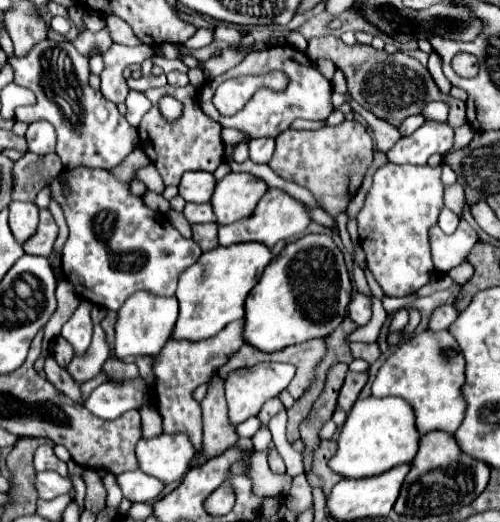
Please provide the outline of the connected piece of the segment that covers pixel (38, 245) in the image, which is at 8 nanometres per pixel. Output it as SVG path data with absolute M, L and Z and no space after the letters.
M42 209L42 211L40 211L38 231L22 245L22 247L24 247L24 253L48 257L50 251L52 251L52 245L54 245L54 241L56 241L56 235L58 235L58 227L56 227L56 223L52 221L50 211L48 211L48 209Z

